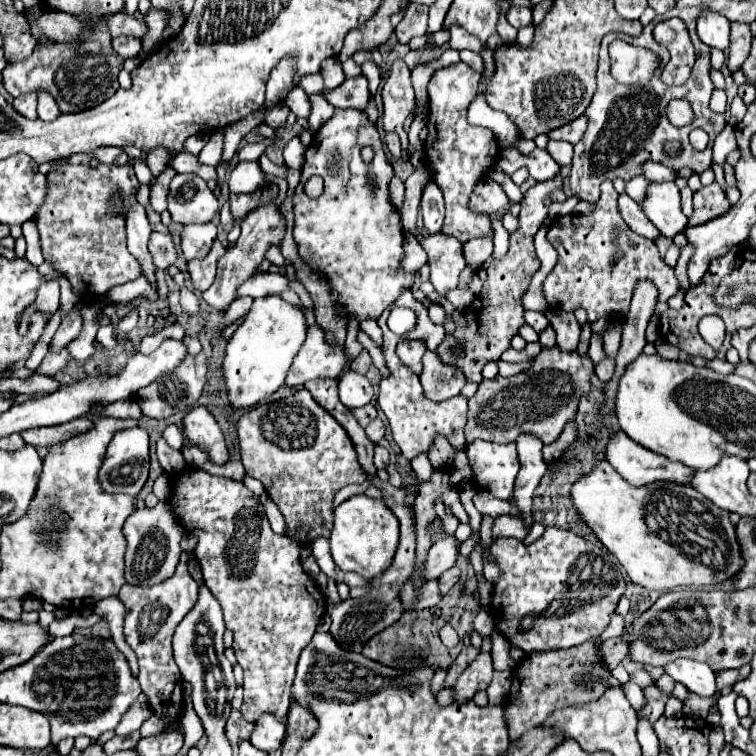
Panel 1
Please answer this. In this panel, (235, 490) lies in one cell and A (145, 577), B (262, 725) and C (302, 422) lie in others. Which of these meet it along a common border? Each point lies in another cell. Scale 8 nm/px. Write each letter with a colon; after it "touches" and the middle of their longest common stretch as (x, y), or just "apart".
A: touches (176, 517)
B: touches (270, 714)
C: touches (294, 540)

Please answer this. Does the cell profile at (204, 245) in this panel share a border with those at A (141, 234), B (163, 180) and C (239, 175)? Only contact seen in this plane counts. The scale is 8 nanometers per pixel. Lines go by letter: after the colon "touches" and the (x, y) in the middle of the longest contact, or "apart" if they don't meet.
A: apart
B: apart
C: apart

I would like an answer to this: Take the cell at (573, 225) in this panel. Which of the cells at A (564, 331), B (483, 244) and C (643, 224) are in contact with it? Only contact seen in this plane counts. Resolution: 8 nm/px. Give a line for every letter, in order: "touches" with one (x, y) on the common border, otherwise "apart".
A: touches (562, 309)
B: apart
C: touches (628, 224)

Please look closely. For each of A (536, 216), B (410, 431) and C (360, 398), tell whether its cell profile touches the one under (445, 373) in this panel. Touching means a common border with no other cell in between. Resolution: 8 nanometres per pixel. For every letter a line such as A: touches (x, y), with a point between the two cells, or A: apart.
A: touches (462, 373)
B: touches (428, 398)
C: apart

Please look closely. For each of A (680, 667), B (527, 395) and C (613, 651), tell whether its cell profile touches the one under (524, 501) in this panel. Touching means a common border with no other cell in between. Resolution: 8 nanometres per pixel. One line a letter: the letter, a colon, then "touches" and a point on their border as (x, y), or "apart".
A: apart
B: touches (532, 434)
C: apart

